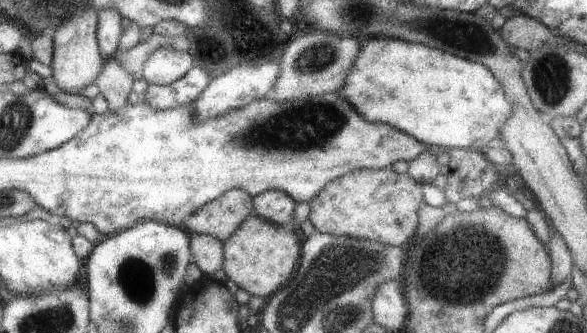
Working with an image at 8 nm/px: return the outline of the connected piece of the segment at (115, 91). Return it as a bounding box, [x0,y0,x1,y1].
[93,55,132,112]

